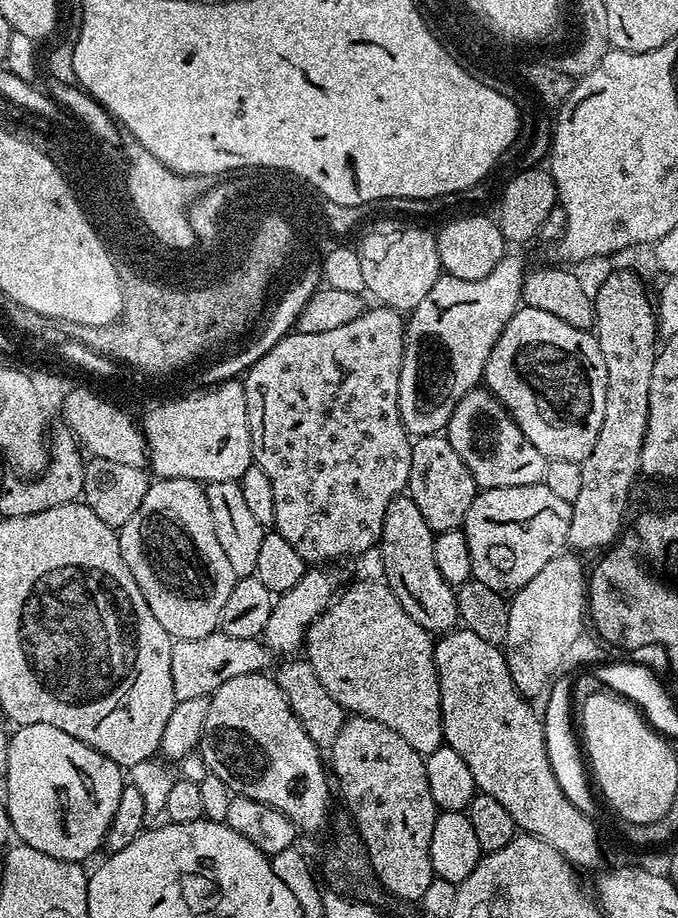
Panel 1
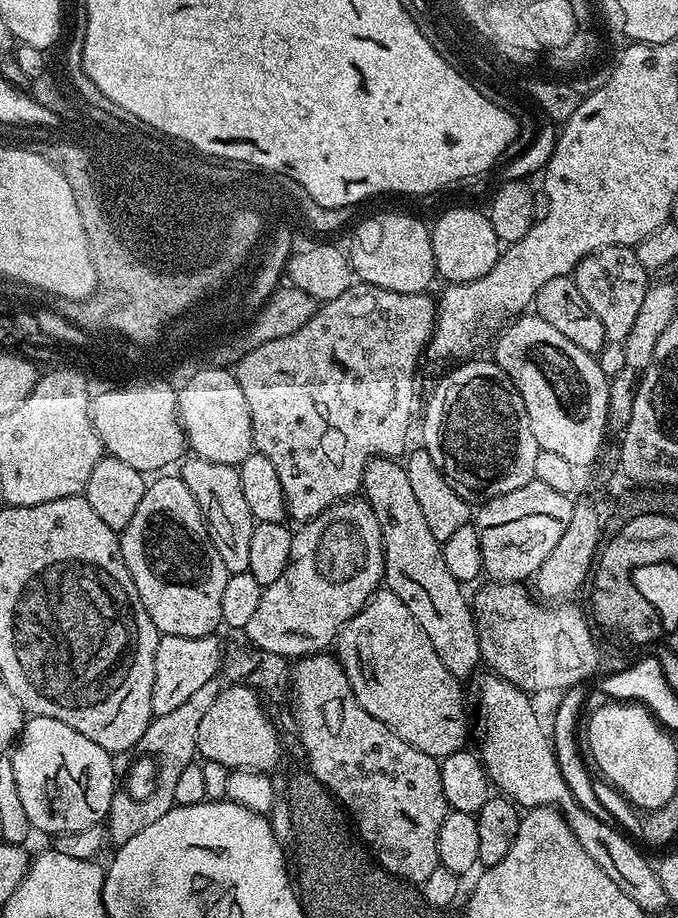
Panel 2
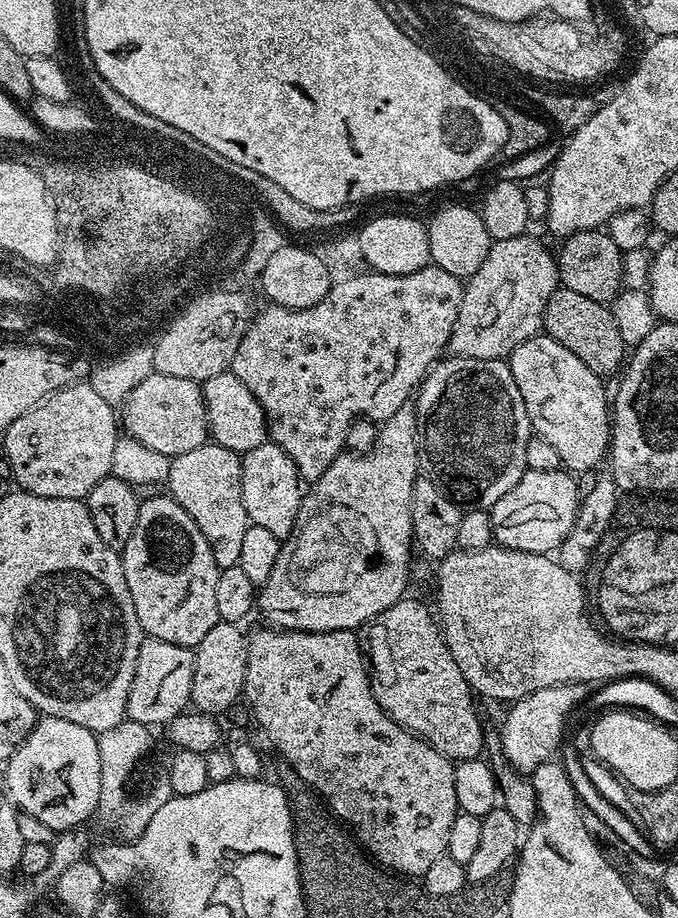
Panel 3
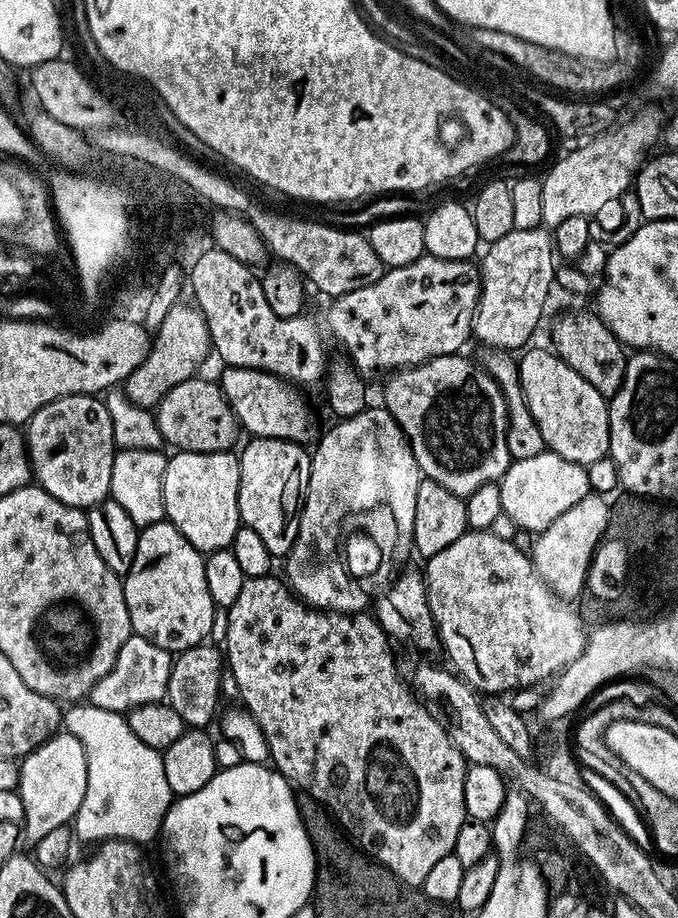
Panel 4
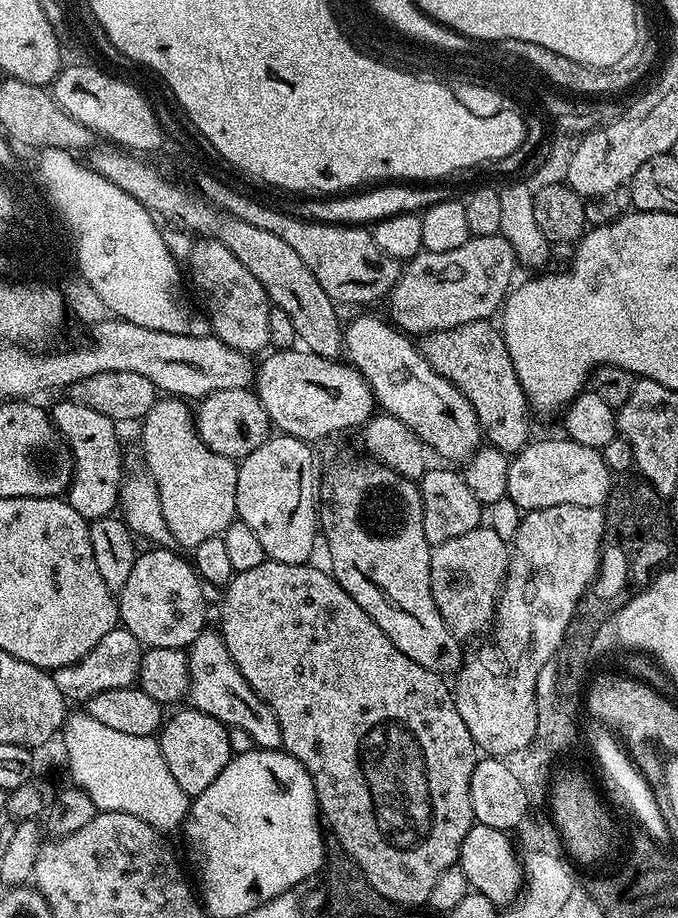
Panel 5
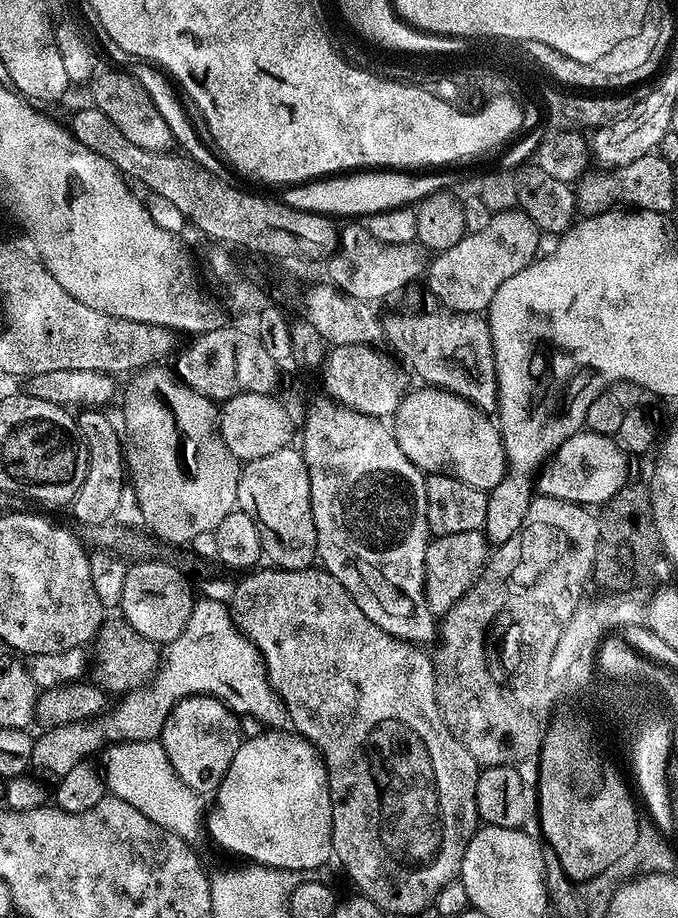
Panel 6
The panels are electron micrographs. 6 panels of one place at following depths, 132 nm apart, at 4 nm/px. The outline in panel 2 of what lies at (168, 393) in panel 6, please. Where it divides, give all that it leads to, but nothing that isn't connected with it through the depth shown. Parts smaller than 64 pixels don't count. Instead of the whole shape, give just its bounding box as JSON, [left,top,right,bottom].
[178,454,254,576]

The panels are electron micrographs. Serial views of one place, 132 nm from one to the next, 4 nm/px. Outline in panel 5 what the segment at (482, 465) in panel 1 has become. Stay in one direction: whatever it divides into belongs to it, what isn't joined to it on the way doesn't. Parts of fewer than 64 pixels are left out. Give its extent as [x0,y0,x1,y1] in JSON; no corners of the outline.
[343,316,482,462]

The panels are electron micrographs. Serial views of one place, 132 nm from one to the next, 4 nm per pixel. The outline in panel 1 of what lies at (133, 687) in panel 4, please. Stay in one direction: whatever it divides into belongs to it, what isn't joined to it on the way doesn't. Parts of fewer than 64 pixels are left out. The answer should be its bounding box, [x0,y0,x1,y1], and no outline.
[171,630,274,701]

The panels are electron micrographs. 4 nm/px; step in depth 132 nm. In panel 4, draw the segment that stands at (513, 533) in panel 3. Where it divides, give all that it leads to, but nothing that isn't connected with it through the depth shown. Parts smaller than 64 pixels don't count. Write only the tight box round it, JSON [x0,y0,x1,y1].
[498,450,590,534]

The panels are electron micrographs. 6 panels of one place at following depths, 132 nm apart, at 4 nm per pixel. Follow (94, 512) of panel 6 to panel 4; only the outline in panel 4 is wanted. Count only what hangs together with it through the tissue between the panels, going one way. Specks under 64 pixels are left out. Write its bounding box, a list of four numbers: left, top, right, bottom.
[26,396,118,510]

